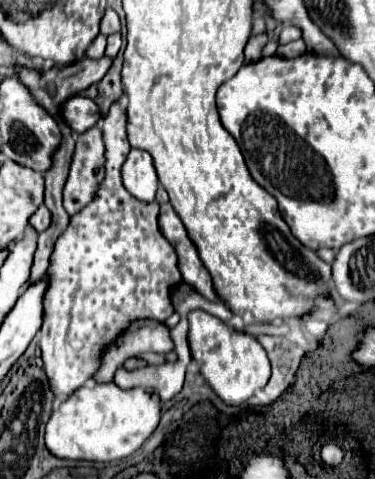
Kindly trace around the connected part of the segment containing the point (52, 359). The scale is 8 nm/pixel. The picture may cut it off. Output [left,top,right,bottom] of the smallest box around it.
[39,101,181,395]

